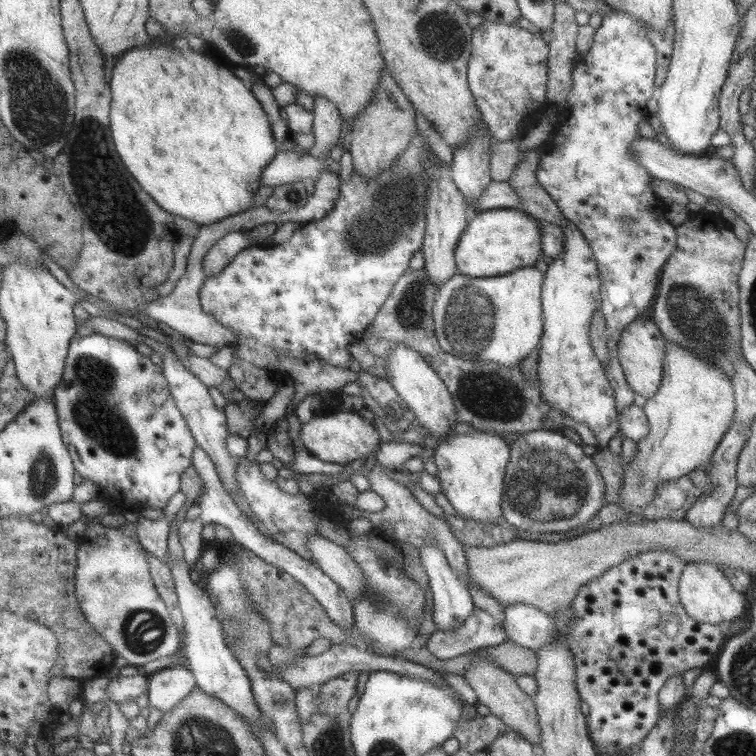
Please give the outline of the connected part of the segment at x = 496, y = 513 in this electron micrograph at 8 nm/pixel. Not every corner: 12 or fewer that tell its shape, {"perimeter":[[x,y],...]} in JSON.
{"perimeter":[[476,429],[440,441],[443,493],[498,525],[511,448]]}

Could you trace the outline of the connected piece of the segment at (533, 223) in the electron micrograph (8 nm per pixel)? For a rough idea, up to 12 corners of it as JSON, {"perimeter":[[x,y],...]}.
{"perimeter":[[518,209],[470,215],[458,272],[492,277],[543,256],[537,218]]}

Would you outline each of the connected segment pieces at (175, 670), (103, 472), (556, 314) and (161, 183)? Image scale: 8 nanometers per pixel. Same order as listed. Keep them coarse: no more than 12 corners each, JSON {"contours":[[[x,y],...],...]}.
{"contours":[[[188,667],[149,676],[149,706],[170,712],[197,685]],[[75,335],[53,396],[76,475],[164,511],[197,444],[163,368]],[[570,220],[546,270],[542,399],[619,434],[615,390],[593,352],[601,308],[591,246]],[[218,48],[117,58],[115,149],[200,227],[258,205],[277,153]]]}

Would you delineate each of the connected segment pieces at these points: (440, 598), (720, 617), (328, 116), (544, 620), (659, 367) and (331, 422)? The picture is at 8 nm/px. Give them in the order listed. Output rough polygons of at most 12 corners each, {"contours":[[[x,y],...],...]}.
{"contours":[[[420,546],[438,631],[458,628],[476,607],[442,550]],[[688,563],[679,599],[698,622],[735,622],[748,593],[718,565]],[[315,96],[312,113],[320,158],[337,145],[343,116],[323,96]],[[535,606],[505,607],[508,640],[534,651],[555,622]],[[649,315],[620,334],[618,362],[630,388],[655,396],[666,341]],[[341,410],[300,420],[312,456],[369,462],[381,443],[373,422]]]}

